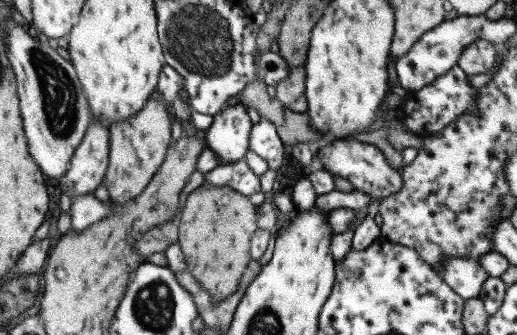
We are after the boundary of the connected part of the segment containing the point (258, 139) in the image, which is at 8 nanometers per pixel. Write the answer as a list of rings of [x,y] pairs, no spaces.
[[[266,119],[253,124],[249,135],[249,150],[262,157],[272,171],[280,169],[287,155],[287,147],[280,139],[276,126]]]

